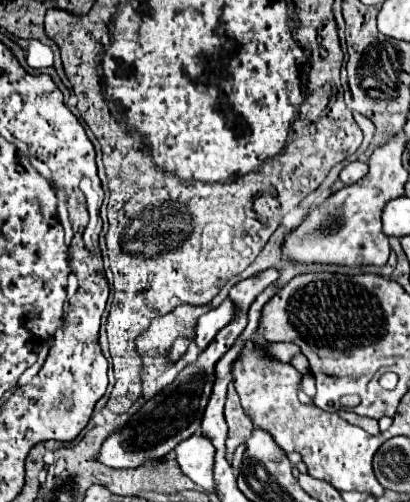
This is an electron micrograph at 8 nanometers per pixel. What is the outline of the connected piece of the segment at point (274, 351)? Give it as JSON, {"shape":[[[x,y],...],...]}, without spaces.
{"shape":[[[279,342],[279,344],[275,344],[275,346],[269,344],[267,350],[269,350],[269,354],[271,354],[273,358],[277,358],[277,360],[281,360],[281,362],[289,362],[295,354],[301,352],[299,346],[295,346],[295,344],[285,344],[285,342]]]}

